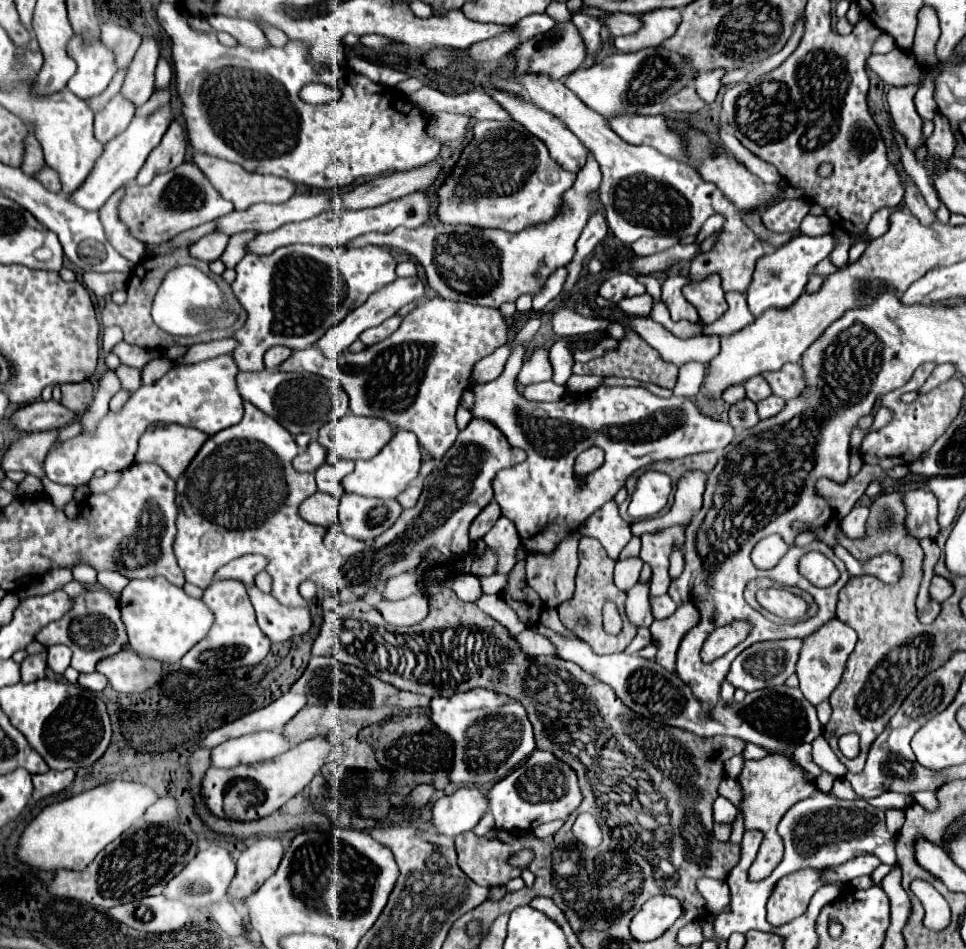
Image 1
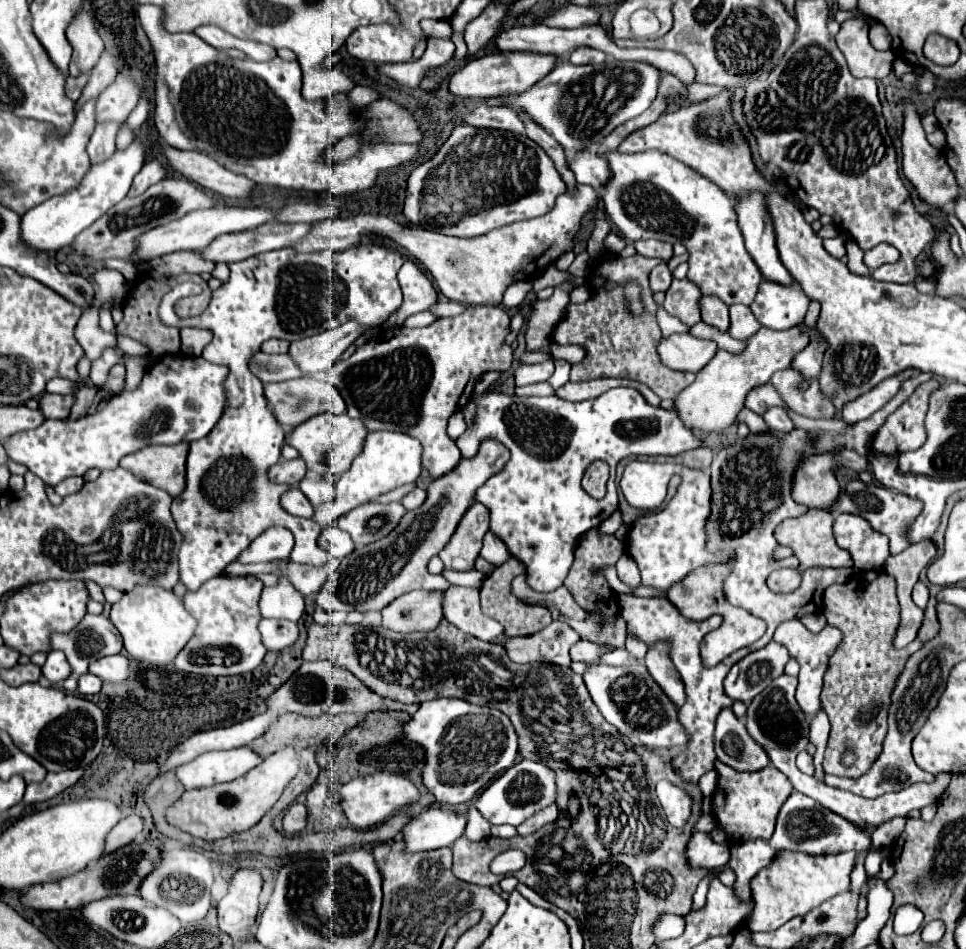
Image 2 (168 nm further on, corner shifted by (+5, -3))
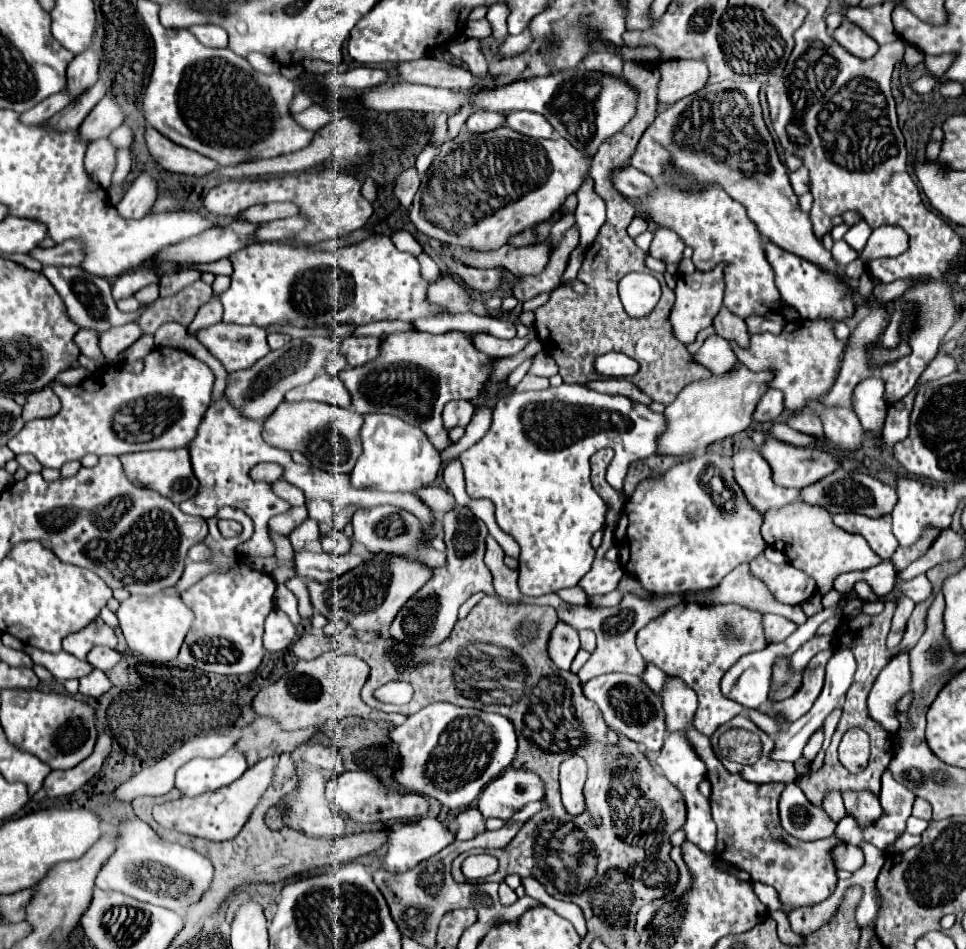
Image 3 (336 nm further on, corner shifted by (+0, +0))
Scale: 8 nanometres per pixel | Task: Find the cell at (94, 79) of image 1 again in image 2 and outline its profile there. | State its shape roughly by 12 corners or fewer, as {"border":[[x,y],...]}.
{"border":[[87,74],[67,78],[65,94],[73,102],[81,96],[87,84]]}

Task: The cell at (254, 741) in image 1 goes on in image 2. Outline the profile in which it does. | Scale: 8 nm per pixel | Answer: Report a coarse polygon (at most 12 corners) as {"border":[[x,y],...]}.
{"border":[[251,748],[201,754],[179,766],[185,790],[241,778],[261,758]]}

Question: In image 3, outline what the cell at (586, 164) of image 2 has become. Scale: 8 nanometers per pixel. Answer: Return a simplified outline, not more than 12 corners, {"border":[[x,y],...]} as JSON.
{"border":[[630,165],[614,169],[610,183],[628,199],[646,195],[654,185]]}

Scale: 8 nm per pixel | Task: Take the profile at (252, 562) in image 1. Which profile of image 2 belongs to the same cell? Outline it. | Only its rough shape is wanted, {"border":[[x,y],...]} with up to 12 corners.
{"border":[[267,528],[239,556],[241,564],[289,558],[293,534]]}

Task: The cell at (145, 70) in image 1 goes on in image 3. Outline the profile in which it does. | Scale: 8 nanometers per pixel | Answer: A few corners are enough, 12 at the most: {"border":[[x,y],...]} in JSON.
{"border":[[108,93],[80,125],[86,141],[108,137],[124,109]]}

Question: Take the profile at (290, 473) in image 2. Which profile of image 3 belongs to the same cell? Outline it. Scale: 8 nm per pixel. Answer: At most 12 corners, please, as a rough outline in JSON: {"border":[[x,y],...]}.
{"border":[[260,463],[250,471],[254,481],[276,483],[282,479],[282,467]]}

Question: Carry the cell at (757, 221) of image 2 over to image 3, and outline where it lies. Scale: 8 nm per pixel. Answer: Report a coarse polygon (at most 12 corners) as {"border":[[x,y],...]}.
{"border":[[766,241],[782,299],[802,319],[846,319],[838,277]]}

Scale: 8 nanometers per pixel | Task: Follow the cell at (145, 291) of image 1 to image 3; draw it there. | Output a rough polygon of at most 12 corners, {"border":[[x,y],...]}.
{"border":[[196,281],[156,299],[136,319],[144,335],[170,321],[186,327],[212,299]]}

